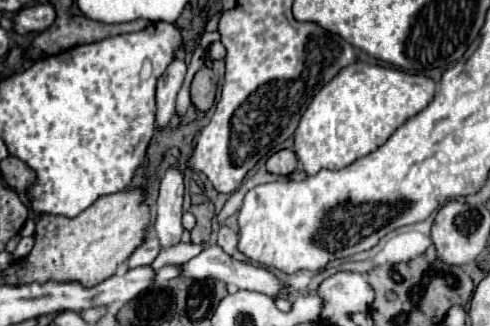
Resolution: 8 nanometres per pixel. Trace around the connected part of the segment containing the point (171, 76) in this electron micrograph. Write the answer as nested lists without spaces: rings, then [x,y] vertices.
[[[175,58],[157,82],[157,96],[155,96],[155,102],[157,102],[155,128],[157,130],[163,130],[175,114],[175,98],[183,86],[185,72],[187,72],[187,64],[183,60]]]

